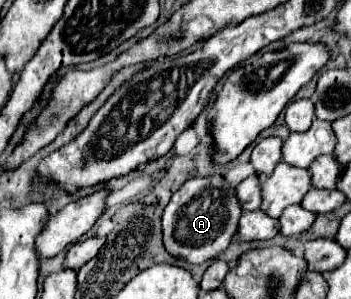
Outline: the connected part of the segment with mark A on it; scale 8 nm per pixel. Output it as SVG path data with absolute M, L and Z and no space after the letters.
M212 174L212 176L196 176L190 178L188 182L182 184L180 190L176 190L168 202L168 206L164 208L162 214L162 232L164 232L164 246L172 256L182 256L192 264L202 264L206 260L218 258L228 244L234 240L236 236L236 226L238 220L242 216L244 210L240 210L240 202L236 202L236 190L228 184L228 180L222 174Z

